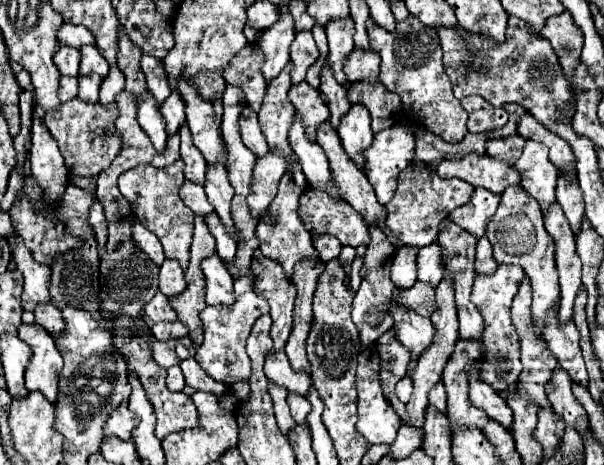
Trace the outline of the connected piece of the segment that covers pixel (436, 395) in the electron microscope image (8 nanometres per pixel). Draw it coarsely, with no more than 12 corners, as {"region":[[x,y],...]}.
{"region":[[439,382],[429,392],[429,406],[445,412],[445,386]]}

